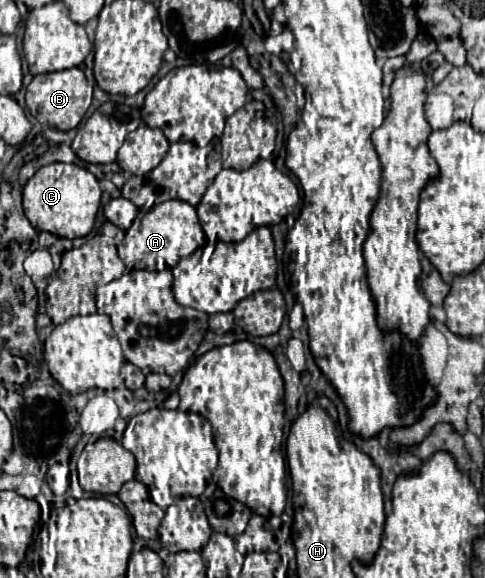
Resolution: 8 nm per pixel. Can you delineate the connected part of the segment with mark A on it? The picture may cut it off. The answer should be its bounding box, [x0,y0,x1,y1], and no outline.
[117,199,206,271]

